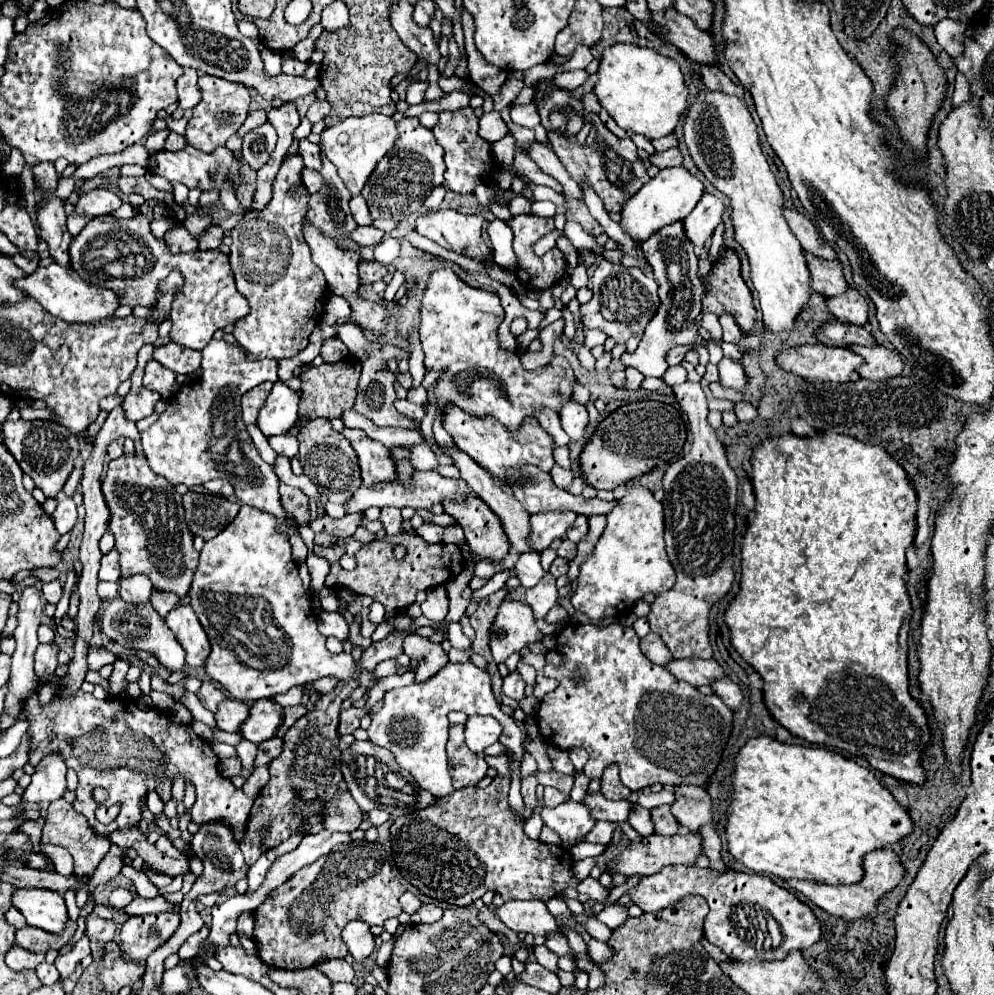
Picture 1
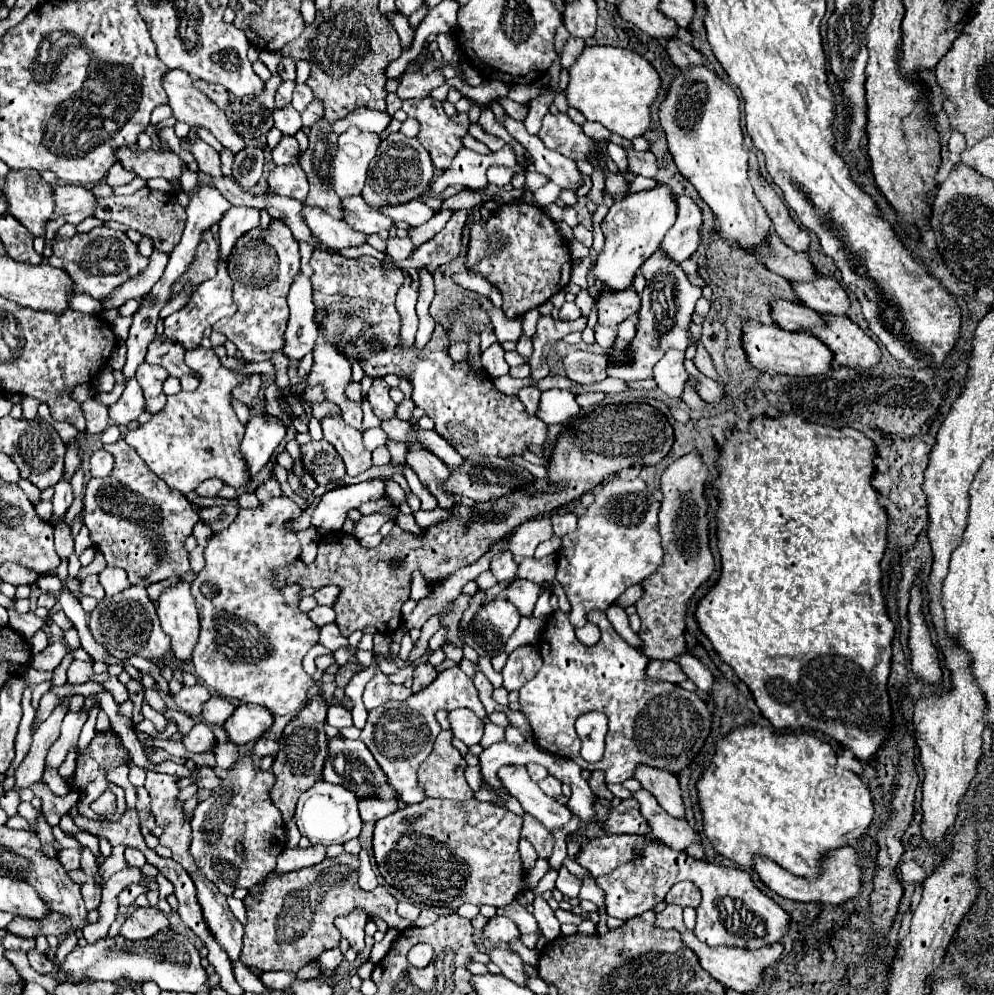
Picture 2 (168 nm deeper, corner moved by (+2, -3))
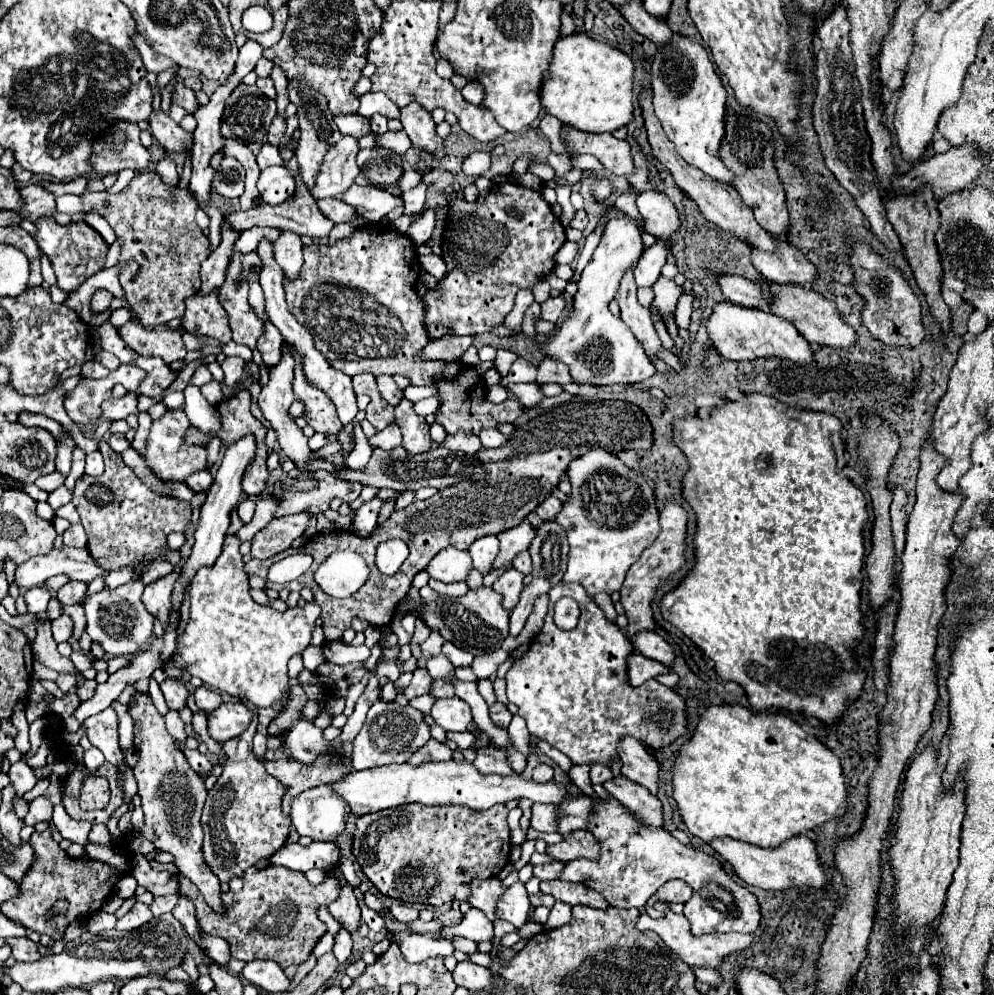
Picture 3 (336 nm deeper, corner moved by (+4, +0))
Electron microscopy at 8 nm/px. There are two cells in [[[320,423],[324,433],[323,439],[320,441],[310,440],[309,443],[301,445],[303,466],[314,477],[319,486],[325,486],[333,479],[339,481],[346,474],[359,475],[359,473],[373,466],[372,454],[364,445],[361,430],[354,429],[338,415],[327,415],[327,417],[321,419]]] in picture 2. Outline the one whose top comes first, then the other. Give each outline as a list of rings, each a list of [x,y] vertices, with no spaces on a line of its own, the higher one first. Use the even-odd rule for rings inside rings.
[[[327,415],[320,423],[324,433],[323,439],[336,449],[347,475],[359,475],[373,466],[372,454],[364,445],[361,430],[354,429],[338,415]]]
[[[326,439],[310,440],[309,443],[301,445],[301,453],[303,466],[319,486],[345,477],[345,465],[336,449]]]

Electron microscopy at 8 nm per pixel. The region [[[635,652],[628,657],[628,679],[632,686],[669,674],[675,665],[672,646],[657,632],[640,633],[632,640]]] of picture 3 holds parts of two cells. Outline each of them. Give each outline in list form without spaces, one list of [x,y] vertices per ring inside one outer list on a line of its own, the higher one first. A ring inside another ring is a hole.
[[[657,632],[640,633],[632,640],[632,645],[636,652],[643,654],[646,658],[652,658],[665,666],[675,665],[676,654],[672,646]]]
[[[636,651],[628,657],[628,679],[632,686],[640,686],[643,682],[655,679],[661,674],[669,674],[670,671],[671,667],[646,658]]]

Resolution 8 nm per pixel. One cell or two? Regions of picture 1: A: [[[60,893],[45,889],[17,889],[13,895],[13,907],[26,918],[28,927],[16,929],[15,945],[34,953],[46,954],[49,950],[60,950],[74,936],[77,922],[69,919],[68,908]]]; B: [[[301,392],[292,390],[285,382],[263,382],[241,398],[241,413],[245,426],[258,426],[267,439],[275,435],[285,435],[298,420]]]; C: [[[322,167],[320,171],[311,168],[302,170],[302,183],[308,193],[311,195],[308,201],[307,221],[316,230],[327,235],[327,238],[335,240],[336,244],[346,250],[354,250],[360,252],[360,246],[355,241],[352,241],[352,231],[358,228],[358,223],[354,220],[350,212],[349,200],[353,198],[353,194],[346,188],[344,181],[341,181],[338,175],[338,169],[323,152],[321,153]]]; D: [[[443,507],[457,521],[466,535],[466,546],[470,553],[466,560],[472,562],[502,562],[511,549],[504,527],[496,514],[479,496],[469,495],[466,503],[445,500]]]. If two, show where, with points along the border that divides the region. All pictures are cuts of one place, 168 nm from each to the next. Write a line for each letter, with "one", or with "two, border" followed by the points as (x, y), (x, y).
A: two, border (69, 919), (61, 933), (52, 933), (40, 927), (28, 925)
B: two, border (274, 382), (264, 404), (259, 409), (256, 418), (257, 425)
C: two, border (319, 171), (323, 178), (323, 184), (318, 190), (310, 194)
D: one

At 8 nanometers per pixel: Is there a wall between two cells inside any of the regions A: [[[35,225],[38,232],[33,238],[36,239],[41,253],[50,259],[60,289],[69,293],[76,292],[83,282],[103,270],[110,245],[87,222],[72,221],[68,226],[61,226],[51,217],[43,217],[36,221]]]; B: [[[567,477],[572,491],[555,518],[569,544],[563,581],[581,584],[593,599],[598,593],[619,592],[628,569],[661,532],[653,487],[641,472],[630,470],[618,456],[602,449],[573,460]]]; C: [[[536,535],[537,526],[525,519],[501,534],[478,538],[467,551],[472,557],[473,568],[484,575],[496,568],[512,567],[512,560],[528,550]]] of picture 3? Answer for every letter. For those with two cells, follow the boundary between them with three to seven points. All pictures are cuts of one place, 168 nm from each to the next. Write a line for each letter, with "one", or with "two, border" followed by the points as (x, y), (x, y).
A: one
B: one
C: two, border (497, 535), (499, 550), (494, 560), (495, 568)

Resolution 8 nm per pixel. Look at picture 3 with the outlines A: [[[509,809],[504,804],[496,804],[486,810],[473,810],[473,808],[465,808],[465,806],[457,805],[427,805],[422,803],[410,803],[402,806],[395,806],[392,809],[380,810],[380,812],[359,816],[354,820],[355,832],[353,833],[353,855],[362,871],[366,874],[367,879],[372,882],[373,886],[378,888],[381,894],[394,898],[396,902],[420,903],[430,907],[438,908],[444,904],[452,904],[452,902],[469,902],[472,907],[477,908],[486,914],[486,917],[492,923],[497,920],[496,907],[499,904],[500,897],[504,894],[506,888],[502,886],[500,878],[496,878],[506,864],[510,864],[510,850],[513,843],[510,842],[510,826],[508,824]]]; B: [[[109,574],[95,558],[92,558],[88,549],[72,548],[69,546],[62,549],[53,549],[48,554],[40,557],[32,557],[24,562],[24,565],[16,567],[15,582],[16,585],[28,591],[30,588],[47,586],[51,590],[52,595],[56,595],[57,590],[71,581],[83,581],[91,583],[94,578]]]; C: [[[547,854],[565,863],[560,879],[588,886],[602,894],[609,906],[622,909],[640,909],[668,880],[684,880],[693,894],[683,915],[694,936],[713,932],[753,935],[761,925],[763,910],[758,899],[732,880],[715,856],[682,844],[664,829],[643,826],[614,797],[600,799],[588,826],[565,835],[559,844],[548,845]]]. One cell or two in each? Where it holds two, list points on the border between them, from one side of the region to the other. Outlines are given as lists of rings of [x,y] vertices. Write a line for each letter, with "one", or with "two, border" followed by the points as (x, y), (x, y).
A: two, border (495, 877), (475, 879), (470, 885), (470, 897), (466, 900)
B: two, border (71, 580), (64, 573), (56, 574), (45, 585)
C: two, border (585, 829), (589, 829), (599, 842), (599, 856), (595, 859), (578, 857), (565, 863)

